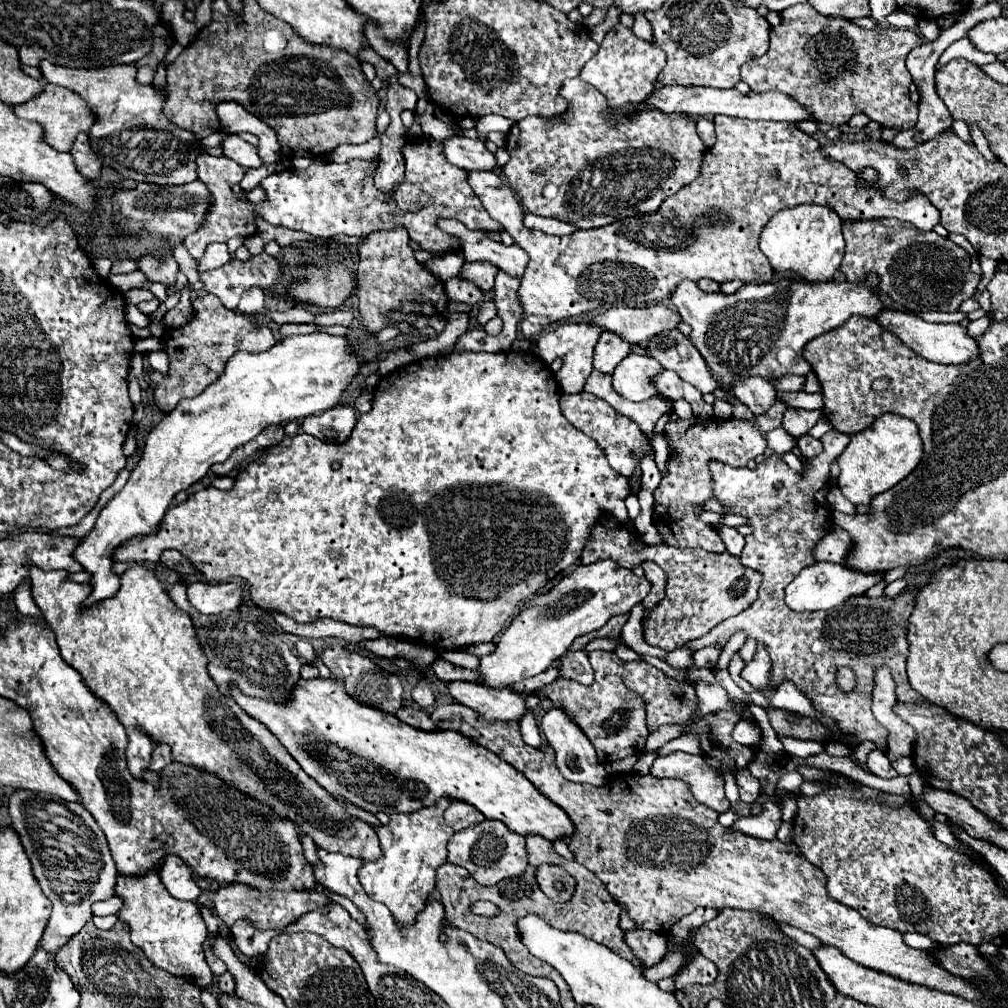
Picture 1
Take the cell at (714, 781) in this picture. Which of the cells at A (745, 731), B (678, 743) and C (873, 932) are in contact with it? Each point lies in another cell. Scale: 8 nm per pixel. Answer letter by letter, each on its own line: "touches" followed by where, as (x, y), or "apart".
A: apart
B: touches (682, 751)
C: touches (690, 790)

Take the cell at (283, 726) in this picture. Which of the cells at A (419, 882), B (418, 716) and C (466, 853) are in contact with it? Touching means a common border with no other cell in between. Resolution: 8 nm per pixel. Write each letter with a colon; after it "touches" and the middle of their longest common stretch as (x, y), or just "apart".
A: touches (422, 808)
B: touches (412, 725)
C: touches (506, 826)

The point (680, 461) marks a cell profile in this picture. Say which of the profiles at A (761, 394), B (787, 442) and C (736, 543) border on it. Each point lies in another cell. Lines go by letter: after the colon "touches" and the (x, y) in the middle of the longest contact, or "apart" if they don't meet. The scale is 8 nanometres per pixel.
A: touches (767, 408)
B: touches (769, 432)
C: touches (721, 538)

